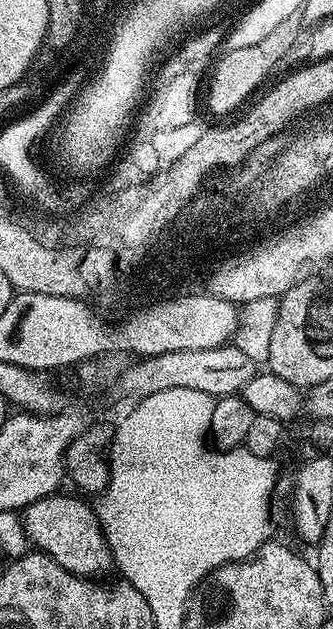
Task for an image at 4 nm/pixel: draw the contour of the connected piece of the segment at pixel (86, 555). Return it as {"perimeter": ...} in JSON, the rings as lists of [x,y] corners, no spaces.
{"perimeter":[[[64,493],[49,494],[47,498],[40,498],[34,504],[25,506],[22,511],[24,530],[28,533],[29,543],[39,553],[50,555],[71,574],[95,579],[96,574],[104,574],[108,569],[111,571],[114,566],[104,528],[91,501],[83,497],[71,498]]]}

